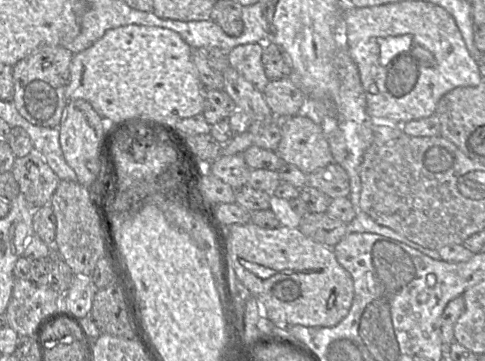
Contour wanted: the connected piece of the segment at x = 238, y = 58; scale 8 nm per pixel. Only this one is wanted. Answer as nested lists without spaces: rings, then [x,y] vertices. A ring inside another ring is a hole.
[[[260,43],[238,45],[227,54],[229,65],[262,93],[270,81],[262,65],[263,47]]]

